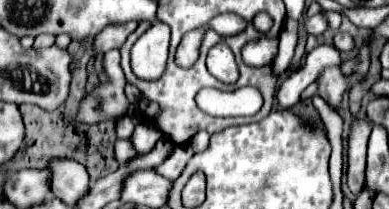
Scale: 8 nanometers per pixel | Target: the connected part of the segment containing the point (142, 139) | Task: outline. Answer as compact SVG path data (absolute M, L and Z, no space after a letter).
M151 122L139 123L130 138L132 147L136 149L138 155L150 153L152 145L156 145L156 141L162 137L162 132L156 129Z

